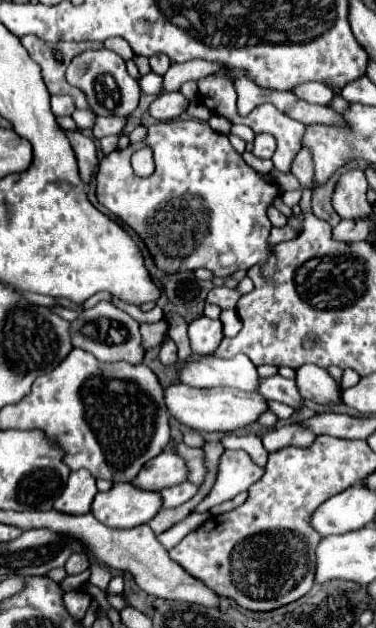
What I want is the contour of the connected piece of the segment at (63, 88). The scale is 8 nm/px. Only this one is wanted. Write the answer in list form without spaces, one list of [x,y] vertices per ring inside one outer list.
[[[23,36],[21,44],[27,48],[31,60],[35,60],[41,66],[41,76],[45,80],[45,86],[49,94],[67,94],[75,100],[75,108],[79,110],[91,110],[91,106],[85,100],[85,94],[65,80],[65,70],[69,62],[87,50],[101,50],[103,42],[41,42],[37,36]]]

